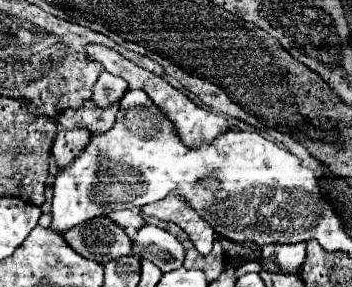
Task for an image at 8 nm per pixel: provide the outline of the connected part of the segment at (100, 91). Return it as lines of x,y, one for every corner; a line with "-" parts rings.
102,72
92,88
92,102
98,108
106,108
112,106
114,102
118,102
128,90
128,84
124,78
114,76
110,72

